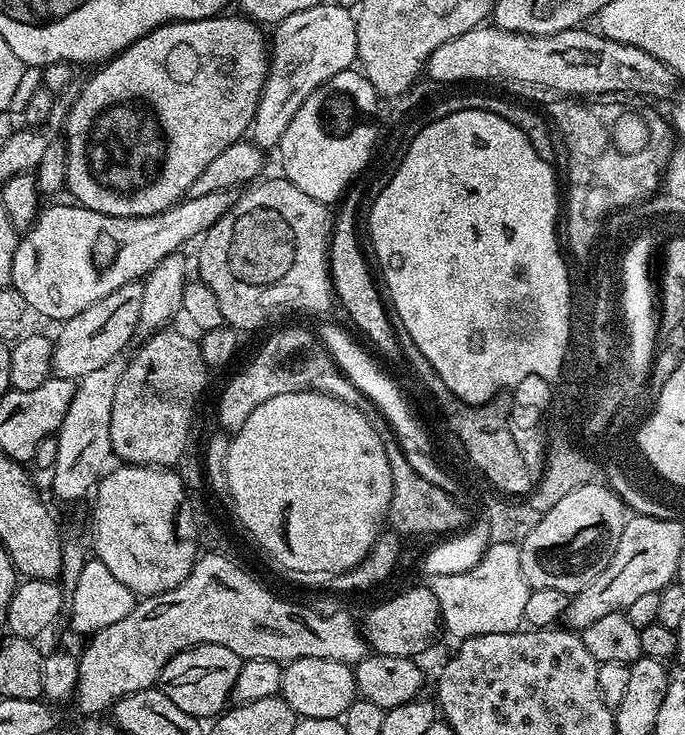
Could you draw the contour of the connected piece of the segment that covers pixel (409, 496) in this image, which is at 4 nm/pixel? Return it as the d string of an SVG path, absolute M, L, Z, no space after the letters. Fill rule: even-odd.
M284 328L276 332L256 352L256 357L228 380L232 388L286 388L289 392L321 392L330 398L338 398L360 409L370 426L384 444L386 458L390 462L392 475L392 501L388 507L387 523L392 524L396 532L404 536L420 536L425 532L434 538L444 538L465 527L464 512L456 505L456 496L451 491L440 489L432 482L422 478L418 471L406 460L402 446L396 441L394 430L379 409L375 407L350 382L350 378L336 365L334 358L324 348L323 342L315 331L307 332L304 328Z

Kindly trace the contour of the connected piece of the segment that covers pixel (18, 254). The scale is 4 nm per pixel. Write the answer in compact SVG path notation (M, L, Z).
M211 192L201 196L188 196L153 216L111 216L98 210L83 208L81 204L52 202L39 213L30 228L17 239L12 263L11 287L22 294L29 309L48 320L63 322L74 318L74 314L82 314L86 306L98 302L98 298L106 298L106 294L114 294L118 286L139 281L154 270L167 255L179 252L187 240L195 241L203 237L208 229L221 223L232 204L233 193Z

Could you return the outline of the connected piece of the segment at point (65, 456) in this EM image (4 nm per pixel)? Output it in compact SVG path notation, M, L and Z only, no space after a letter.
M125 355L115 356L101 369L84 375L77 383L70 409L67 410L55 437L57 452L55 462L50 469L52 490L55 496L64 502L74 502L82 499L87 493L89 495L113 467L110 417L115 391L127 365L128 359Z

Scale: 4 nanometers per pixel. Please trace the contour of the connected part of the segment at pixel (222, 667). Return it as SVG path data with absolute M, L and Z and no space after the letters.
M199 644L168 659L158 687L174 706L178 706L178 710L186 710L186 714L201 718L215 718L229 707L233 699L232 691L238 682L241 663L240 656L234 654L234 650L226 650L226 646Z

